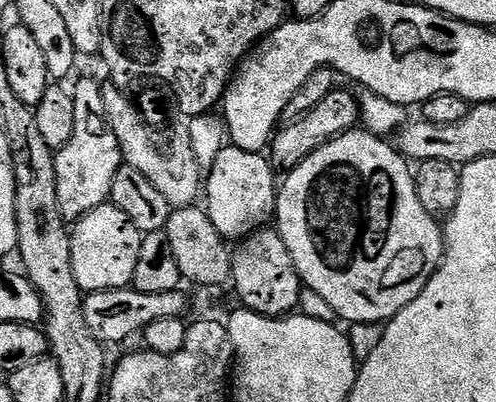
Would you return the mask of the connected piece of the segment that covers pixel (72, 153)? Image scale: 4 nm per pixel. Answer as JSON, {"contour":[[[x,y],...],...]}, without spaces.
{"contour":[[[81,80],[72,89],[75,102],[75,131],[67,146],[56,149],[55,178],[59,182],[59,206],[66,221],[76,222],[91,210],[106,203],[111,194],[111,182],[123,167],[119,138],[107,122],[107,110],[101,93],[102,85],[93,80]]]}

